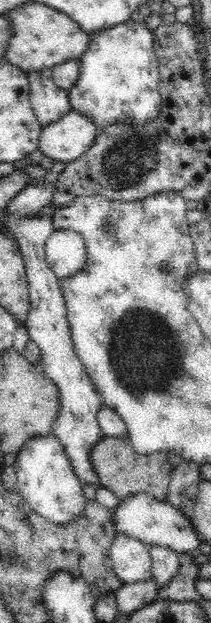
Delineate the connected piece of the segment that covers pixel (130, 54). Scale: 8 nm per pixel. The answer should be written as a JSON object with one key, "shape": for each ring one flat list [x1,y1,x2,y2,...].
{"shape":[[131,18,122,24,102,29,92,34,92,42,87,51,79,58,79,76,77,82,68,90,71,110,91,116,93,124,99,130,117,122,129,124,145,124,145,120,153,120,161,110,160,72,158,58,154,51,155,34,151,22,134,22]]}

